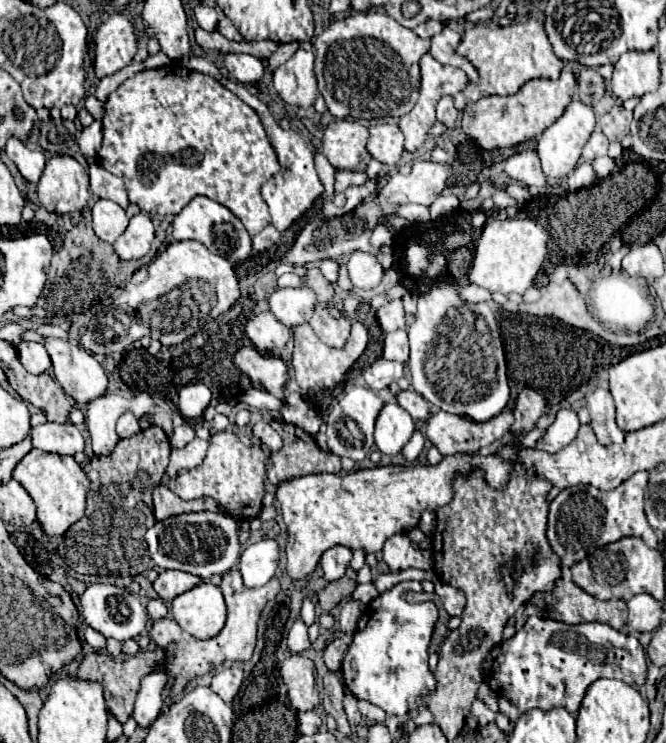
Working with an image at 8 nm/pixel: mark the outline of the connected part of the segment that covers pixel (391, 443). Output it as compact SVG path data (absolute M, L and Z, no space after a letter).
M384 404L378 420L374 442L382 454L398 454L414 434L414 422L410 414L398 404Z

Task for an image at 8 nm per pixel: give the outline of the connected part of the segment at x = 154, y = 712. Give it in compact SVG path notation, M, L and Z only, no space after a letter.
M164 660L158 664L162 668L156 668L154 672L150 672L148 676L142 678L142 686L140 686L138 696L136 696L136 706L134 706L132 716L140 726L150 726L158 718L160 708L164 706L162 690L166 688L168 674L164 668Z

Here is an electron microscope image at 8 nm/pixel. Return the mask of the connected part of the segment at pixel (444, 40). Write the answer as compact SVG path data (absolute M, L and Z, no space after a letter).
M444 26L442 32L432 38L430 54L432 54L438 62L442 62L442 64L450 64L450 66L462 68L462 70L468 74L470 80L478 80L476 70L472 68L472 64L470 64L466 58L462 58L462 56L456 54L456 46L458 46L458 44L460 44L460 34L458 34L456 30L452 30L450 26Z

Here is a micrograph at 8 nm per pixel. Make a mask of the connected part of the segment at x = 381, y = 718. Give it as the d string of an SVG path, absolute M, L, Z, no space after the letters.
M358 700L357 706L363 716L375 722L383 723L386 719L386 713L381 708L370 704L370 702Z

